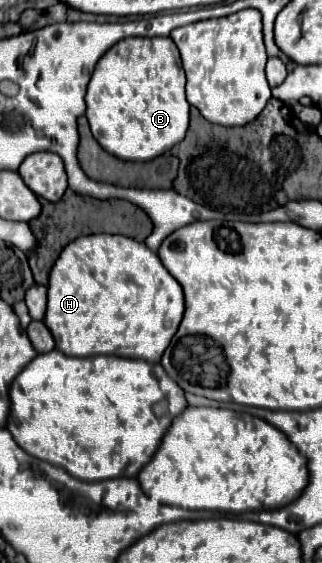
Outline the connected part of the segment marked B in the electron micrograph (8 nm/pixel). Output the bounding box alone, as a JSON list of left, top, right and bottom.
[86,37,190,161]

